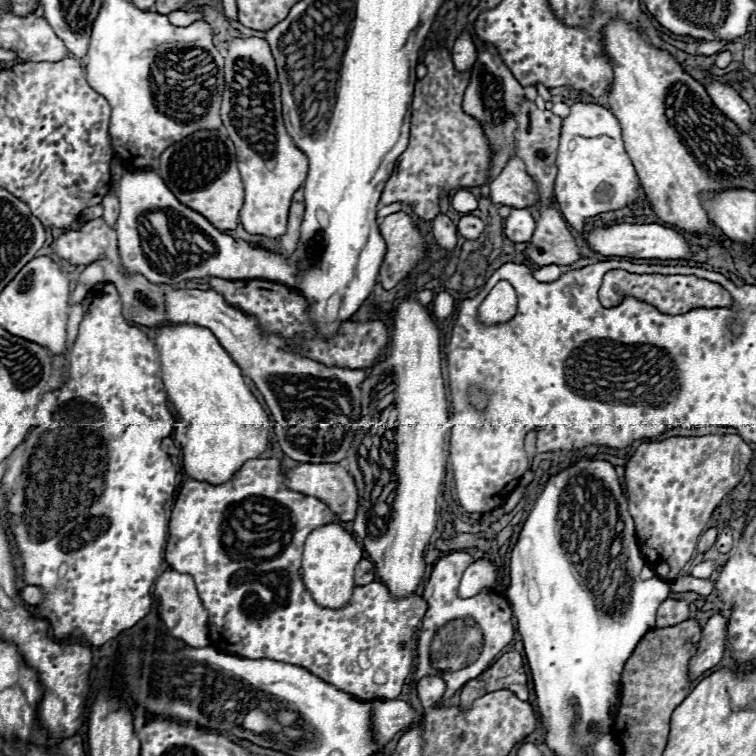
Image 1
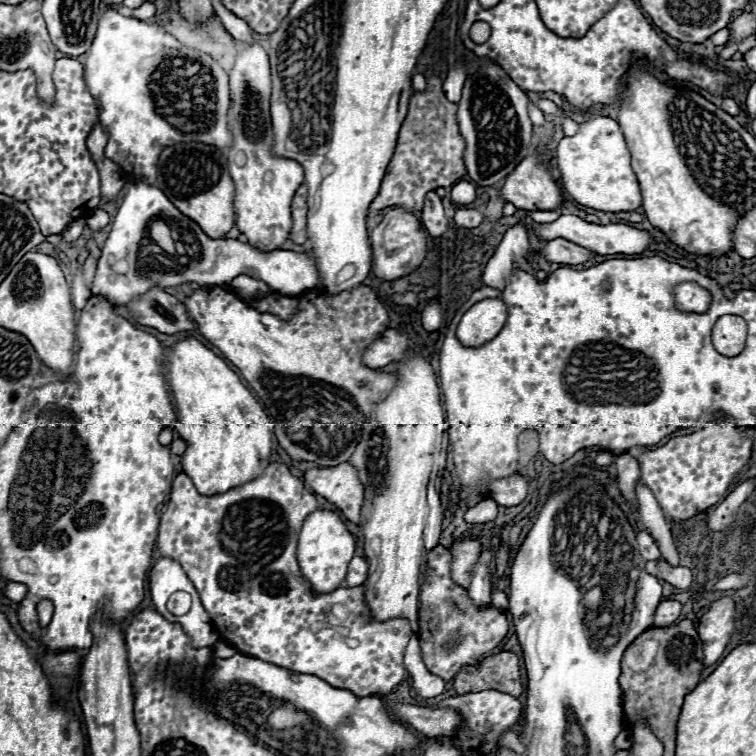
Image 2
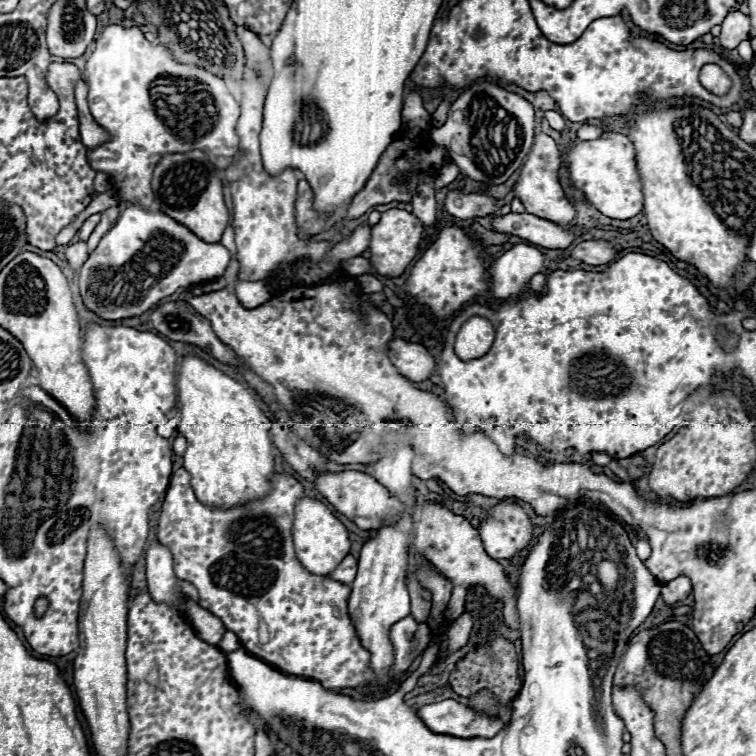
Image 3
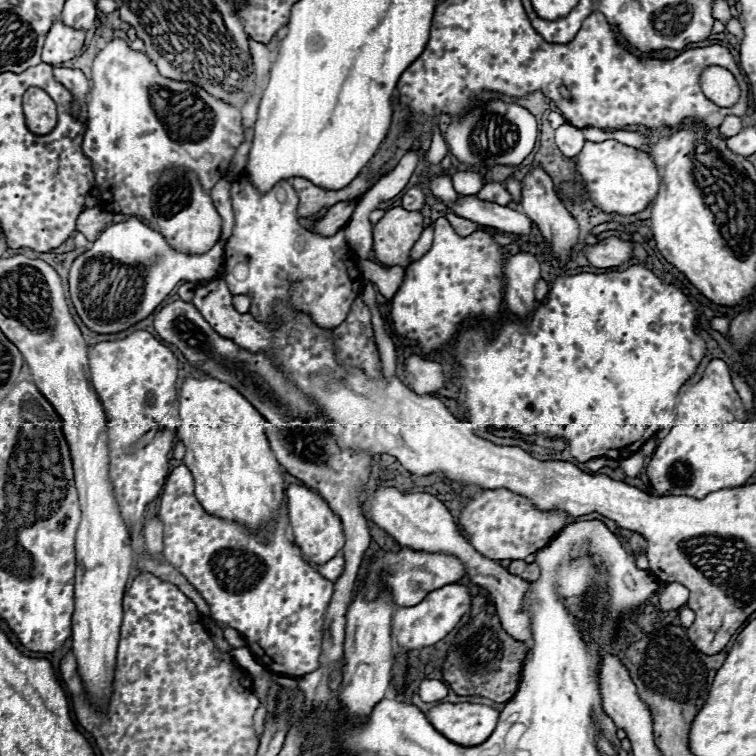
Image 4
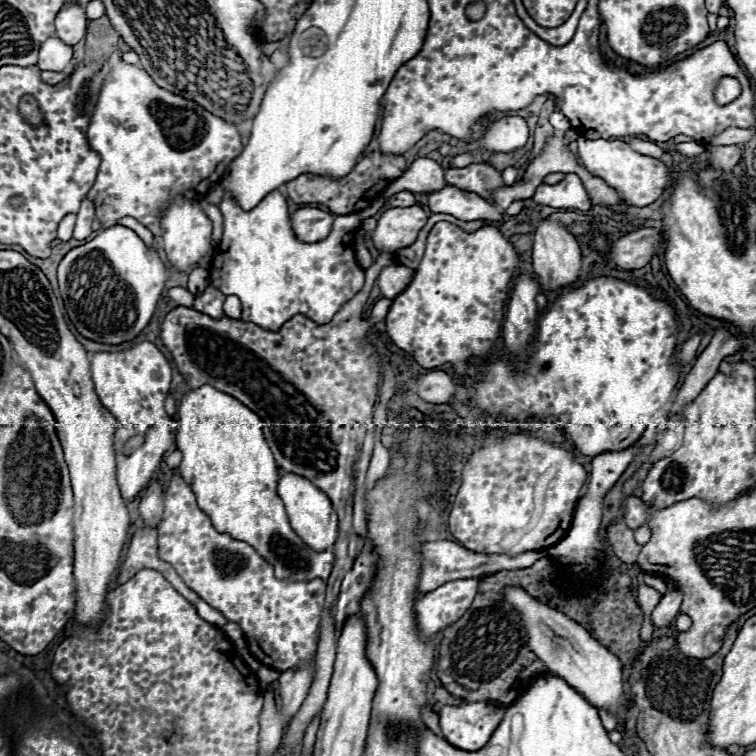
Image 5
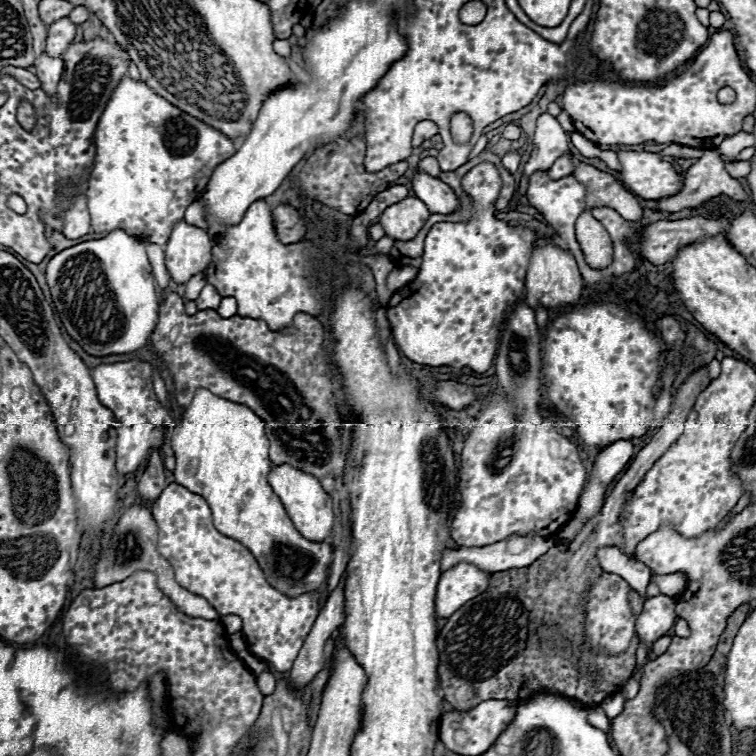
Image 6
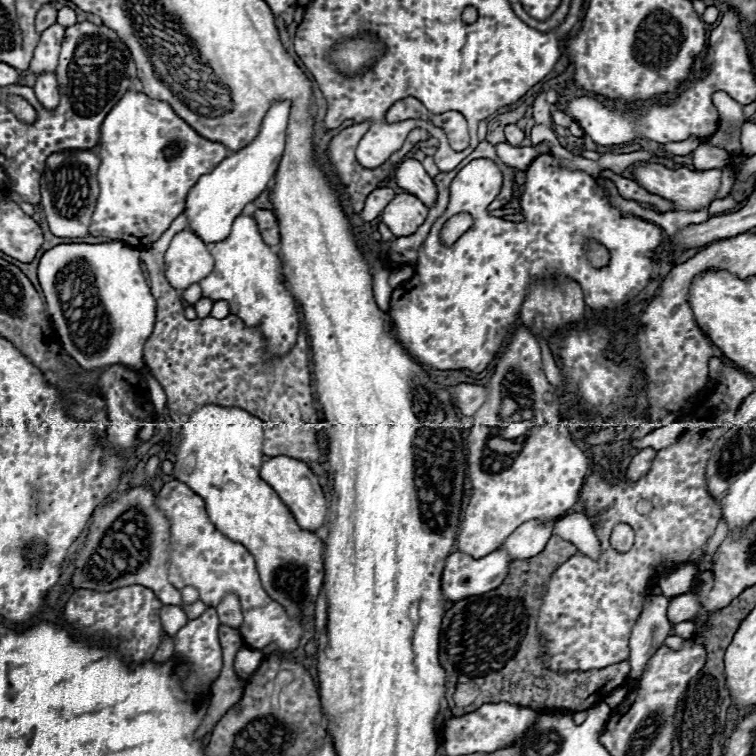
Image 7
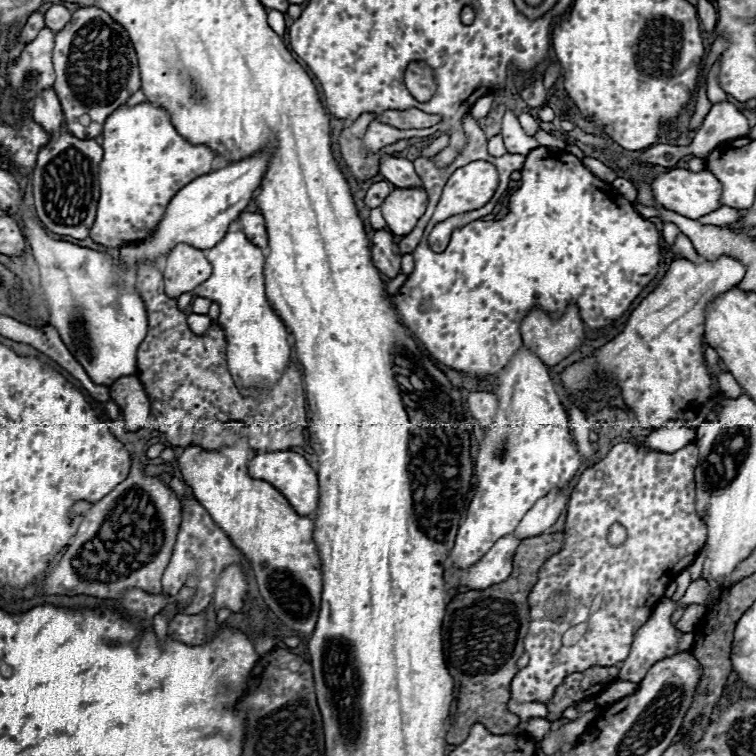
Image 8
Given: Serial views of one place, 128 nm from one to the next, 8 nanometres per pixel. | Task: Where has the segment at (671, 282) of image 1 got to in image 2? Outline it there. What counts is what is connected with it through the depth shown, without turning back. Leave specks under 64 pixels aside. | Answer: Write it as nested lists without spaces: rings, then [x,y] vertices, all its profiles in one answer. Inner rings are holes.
[[[682,282],[674,288],[674,300],[678,310],[704,312],[710,304],[710,294],[696,282]]]

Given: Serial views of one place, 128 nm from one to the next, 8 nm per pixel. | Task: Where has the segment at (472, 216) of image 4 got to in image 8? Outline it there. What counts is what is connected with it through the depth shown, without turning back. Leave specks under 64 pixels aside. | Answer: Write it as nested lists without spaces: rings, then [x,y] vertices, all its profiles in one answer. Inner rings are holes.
[[[382,156],[380,158],[380,176],[388,180],[390,184],[398,188],[412,188],[412,186],[422,186],[418,174],[414,172],[414,166],[406,158],[396,158],[396,156]]]

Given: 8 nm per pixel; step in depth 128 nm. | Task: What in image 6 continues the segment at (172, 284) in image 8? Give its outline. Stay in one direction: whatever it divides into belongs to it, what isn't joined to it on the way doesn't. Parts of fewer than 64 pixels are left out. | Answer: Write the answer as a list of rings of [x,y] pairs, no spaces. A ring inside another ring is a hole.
[[[184,220],[176,222],[166,242],[166,268],[176,284],[186,284],[194,272],[204,272],[210,264],[212,240],[206,230],[190,226]]]

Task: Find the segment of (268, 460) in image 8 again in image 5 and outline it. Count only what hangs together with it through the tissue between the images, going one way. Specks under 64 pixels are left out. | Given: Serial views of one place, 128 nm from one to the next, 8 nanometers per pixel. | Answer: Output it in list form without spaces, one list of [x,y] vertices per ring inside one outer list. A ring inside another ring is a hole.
[[[288,472],[288,474],[280,476],[280,480],[278,480],[278,496],[284,500],[292,530],[312,550],[328,550],[330,546],[334,546],[334,542],[338,538],[338,518],[336,518],[336,512],[332,508],[332,502],[328,500],[328,496],[320,488],[316,488],[304,476]]]

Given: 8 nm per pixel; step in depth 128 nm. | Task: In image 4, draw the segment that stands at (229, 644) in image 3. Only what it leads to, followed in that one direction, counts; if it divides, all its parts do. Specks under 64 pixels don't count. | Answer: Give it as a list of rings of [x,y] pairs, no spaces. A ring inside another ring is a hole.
[[[224,628],[224,638],[226,638],[226,642],[228,642],[232,648],[242,648],[242,646],[246,646],[244,638],[242,638],[234,628]]]

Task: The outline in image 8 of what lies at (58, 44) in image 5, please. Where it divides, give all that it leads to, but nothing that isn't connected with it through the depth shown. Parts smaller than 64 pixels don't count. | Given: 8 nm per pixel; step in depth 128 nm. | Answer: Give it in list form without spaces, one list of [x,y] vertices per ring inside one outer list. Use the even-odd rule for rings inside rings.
[[[46,90],[32,102],[32,118],[48,132],[50,140],[38,152],[32,172],[34,208],[42,224],[56,234],[84,240],[90,236],[90,228],[96,216],[96,204],[100,196],[98,188],[98,164],[102,160],[102,146],[96,140],[80,140],[66,130],[64,114],[54,90]]]

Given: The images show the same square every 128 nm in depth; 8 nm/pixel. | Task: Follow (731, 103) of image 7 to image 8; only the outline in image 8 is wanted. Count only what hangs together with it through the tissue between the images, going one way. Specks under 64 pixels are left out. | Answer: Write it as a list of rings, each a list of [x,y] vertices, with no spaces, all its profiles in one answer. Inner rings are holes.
[[[720,58],[712,64],[712,68],[710,68],[710,72],[708,72],[708,100],[712,102],[712,104],[716,104],[716,102],[724,102],[724,100],[728,100],[728,96],[726,96],[726,92],[720,88],[720,84],[718,84],[718,68],[720,68]]]

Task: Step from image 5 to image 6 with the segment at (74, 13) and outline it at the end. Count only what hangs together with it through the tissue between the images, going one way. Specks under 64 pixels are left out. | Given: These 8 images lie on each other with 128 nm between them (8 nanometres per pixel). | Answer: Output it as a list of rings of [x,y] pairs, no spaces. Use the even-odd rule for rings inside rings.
[[[60,18],[50,24],[48,28],[48,38],[46,38],[46,54],[48,56],[60,56],[68,44],[76,36],[76,26],[68,18]]]

